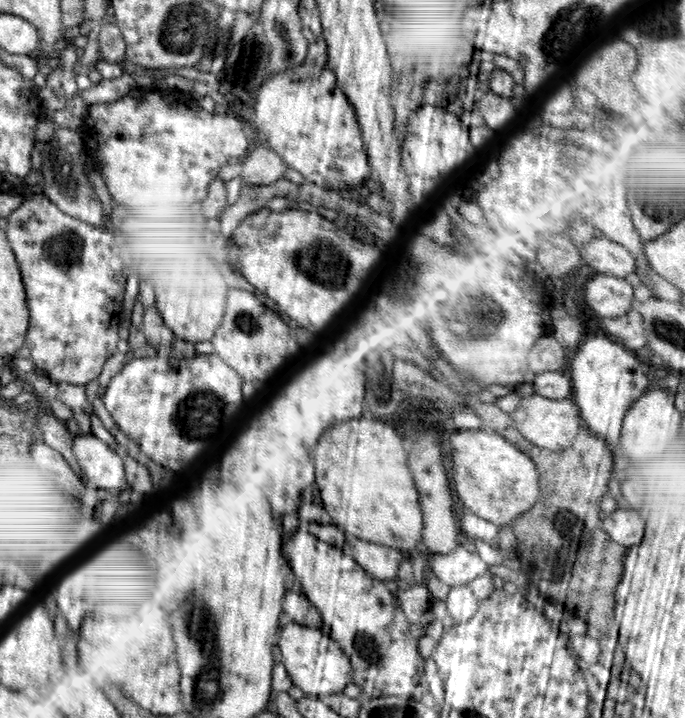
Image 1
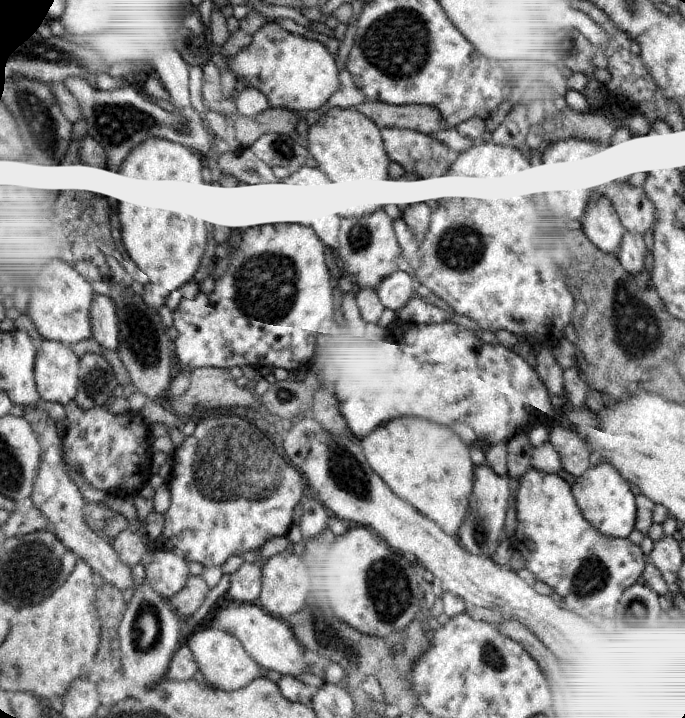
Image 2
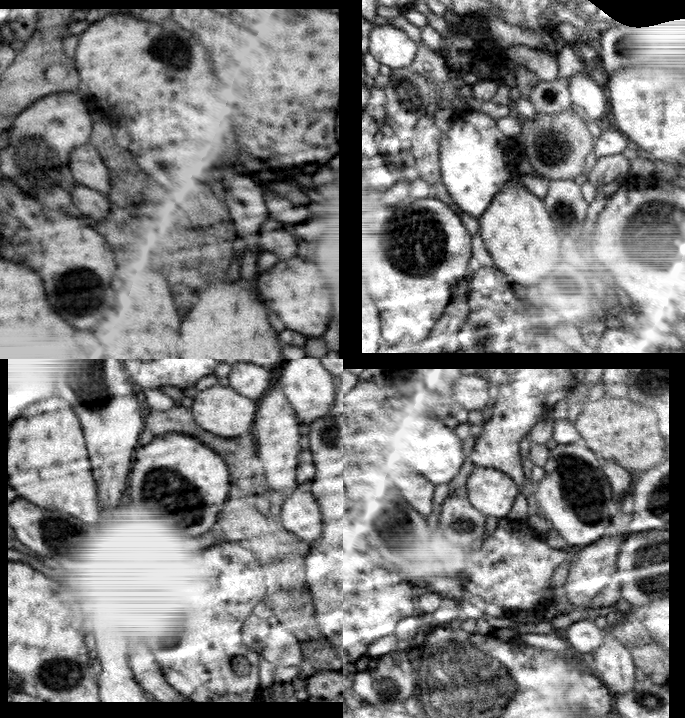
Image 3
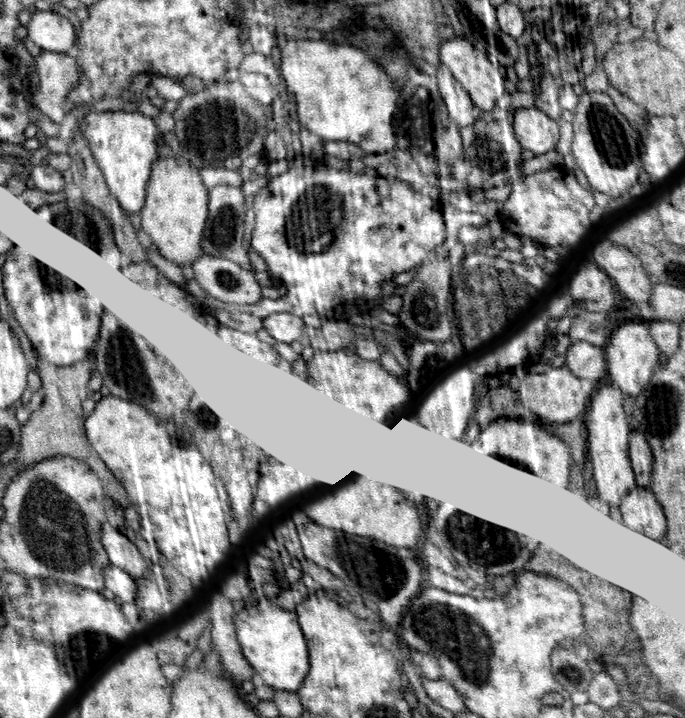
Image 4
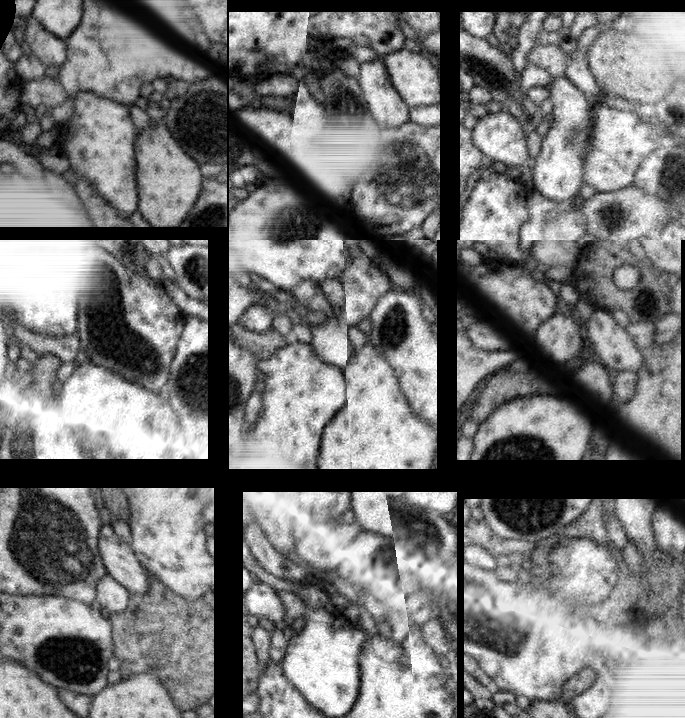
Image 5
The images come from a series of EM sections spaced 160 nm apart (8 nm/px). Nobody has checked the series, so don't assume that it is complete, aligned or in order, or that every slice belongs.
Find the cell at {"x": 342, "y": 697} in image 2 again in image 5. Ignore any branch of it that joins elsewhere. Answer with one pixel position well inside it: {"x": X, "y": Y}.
{"x": 670, "y": 528}

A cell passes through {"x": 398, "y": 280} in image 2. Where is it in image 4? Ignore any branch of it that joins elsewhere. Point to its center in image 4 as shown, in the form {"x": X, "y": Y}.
{"x": 283, "y": 327}

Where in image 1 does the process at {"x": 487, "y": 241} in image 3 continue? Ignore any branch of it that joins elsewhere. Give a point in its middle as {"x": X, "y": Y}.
{"x": 189, "y": 294}

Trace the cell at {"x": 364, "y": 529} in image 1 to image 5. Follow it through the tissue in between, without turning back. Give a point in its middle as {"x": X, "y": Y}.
{"x": 362, "y": 425}

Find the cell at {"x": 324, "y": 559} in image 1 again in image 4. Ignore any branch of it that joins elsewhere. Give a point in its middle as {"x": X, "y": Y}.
{"x": 353, "y": 698}

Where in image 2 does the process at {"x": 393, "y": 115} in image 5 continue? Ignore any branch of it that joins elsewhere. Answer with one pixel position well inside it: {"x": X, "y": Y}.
{"x": 105, "y": 321}

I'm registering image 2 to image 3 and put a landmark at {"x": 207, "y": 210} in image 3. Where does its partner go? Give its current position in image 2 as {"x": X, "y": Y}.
{"x": 605, "y": 376}

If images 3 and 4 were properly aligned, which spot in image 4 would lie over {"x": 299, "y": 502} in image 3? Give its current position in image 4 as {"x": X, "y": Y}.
{"x": 633, "y": 492}

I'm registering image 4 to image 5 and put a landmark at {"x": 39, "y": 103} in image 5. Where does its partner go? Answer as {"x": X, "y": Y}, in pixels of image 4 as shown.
{"x": 42, "y": 112}

